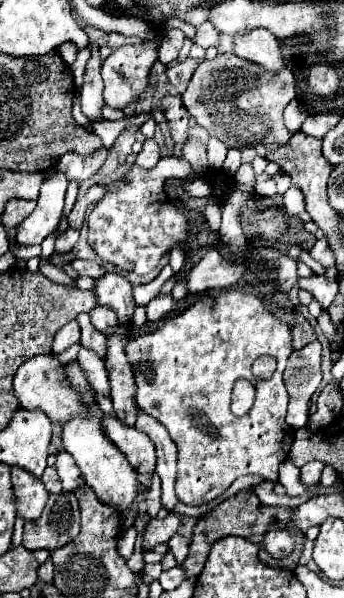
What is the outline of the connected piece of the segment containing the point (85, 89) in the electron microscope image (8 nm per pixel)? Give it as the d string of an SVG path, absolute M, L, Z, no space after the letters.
M89 45L91 49L91 59L87 61L85 67L85 81L81 87L81 109L87 117L97 117L101 119L101 107L105 105L103 101L103 79L101 79L101 57L99 57L99 47Z

